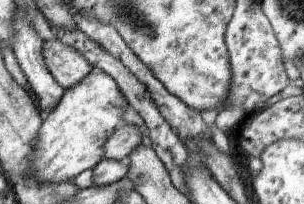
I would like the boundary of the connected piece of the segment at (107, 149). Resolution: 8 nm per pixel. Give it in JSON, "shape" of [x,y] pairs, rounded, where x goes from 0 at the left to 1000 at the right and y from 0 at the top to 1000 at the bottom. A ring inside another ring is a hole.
{"shape":[[[401,603],[345,701],[339,775],[414,784],[464,706],[464,691],[467,647],[447,608]]]}

